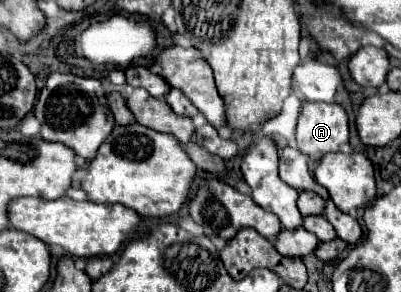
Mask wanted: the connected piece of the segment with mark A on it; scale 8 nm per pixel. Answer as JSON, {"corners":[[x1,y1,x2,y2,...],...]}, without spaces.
{"corners":[[305,103,297,121,297,149,313,159,325,153,337,153,341,143,349,141,349,117,337,103]]}

